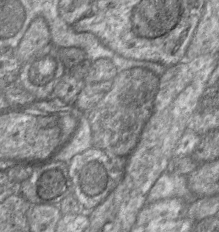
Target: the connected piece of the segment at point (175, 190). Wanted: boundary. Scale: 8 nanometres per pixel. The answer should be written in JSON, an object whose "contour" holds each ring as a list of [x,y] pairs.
{"contour":[[[164,172],[149,191],[147,203],[153,203],[167,198],[178,198],[186,204],[192,204],[199,197],[196,196],[187,184],[187,176]]]}

